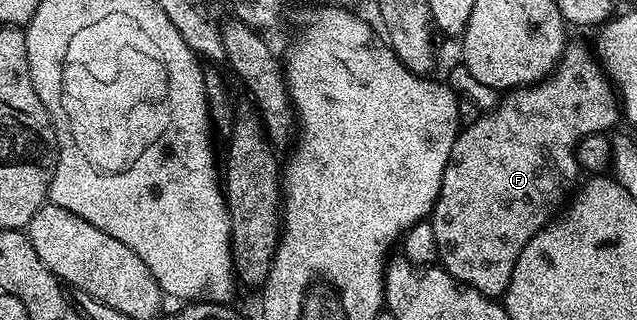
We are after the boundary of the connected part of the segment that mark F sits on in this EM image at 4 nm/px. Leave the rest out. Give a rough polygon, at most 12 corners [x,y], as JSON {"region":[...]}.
{"region":[[589,46],[457,132],[430,214],[439,264],[503,295],[612,131]]}

